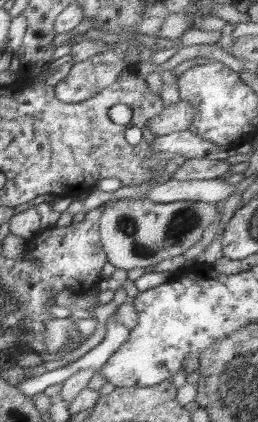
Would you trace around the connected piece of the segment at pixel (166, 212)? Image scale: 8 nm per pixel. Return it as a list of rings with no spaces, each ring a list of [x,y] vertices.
[[[142,199],[110,200],[98,220],[101,246],[107,255],[107,262],[116,269],[129,271],[155,266],[182,255],[201,242],[202,232],[212,225],[219,214],[215,206],[214,203],[191,201],[158,204]]]

